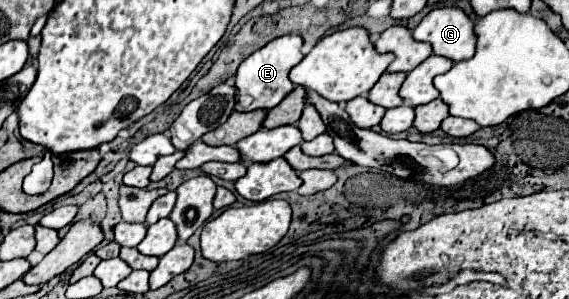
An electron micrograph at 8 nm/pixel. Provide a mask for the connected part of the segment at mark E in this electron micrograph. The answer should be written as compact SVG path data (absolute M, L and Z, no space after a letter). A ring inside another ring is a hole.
M282 36L272 40L262 50L250 54L238 68L234 88L236 88L236 112L252 112L252 110L270 110L280 104L290 92L292 82L288 80L288 72L302 60L302 38L300 36Z

